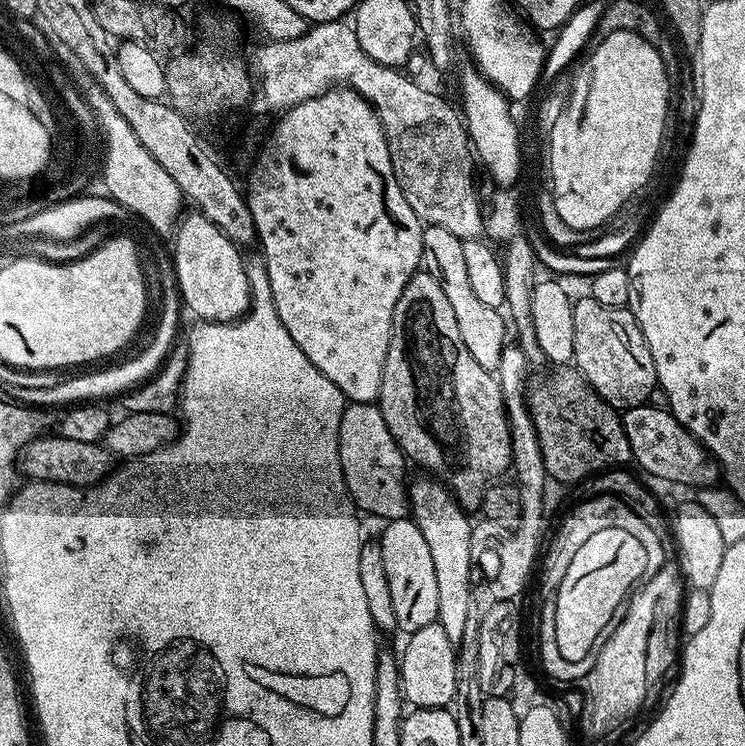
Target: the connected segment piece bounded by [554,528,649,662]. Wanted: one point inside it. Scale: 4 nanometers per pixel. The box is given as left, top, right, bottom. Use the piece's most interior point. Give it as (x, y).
(602, 572)

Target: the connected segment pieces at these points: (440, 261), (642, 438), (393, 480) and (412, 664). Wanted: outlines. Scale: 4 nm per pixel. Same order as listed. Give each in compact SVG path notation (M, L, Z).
M427 225L422 234L422 254L420 255L422 268L434 278L438 278L438 286L442 286L450 307L454 310L454 319L458 321L462 342L466 350L470 350L474 362L478 362L482 370L495 373L498 362L502 362L502 350L510 340L508 328L504 325L505 313L494 306L485 306L474 295L466 270L463 245L464 241L458 238L458 234L450 234L450 230L444 229L443 226Z
M649 403L639 404L623 409L622 419L632 459L650 475L669 480L672 484L693 484L696 490L711 488L721 479L722 469L711 452L698 443L667 408L654 408Z
M349 403L345 407L340 423L340 461L352 503L361 513L381 516L384 522L402 520L409 515L406 480L404 484L406 457L396 445L386 426L386 418L382 418L375 403Z
M439 622L422 626L407 637L404 656L399 657L402 695L412 708L448 708L456 696L457 647L446 638Z

